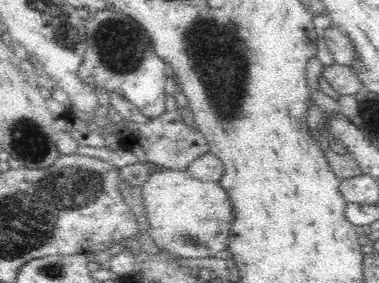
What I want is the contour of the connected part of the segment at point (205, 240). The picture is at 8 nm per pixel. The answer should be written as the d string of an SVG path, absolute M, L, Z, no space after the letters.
M157 169L150 173L138 195L144 237L152 239L167 256L180 258L216 258L229 245L230 227L234 223L234 209L228 193L218 183L192 179L187 170Z

